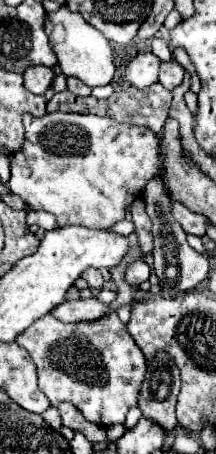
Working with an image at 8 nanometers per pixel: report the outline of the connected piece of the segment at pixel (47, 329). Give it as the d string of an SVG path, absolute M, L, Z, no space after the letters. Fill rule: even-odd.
M114 311L110 317L104 317L104 321L96 321L94 333L92 329L76 331L76 327L78 325L64 325L48 313L28 327L16 339L16 343L26 349L34 361L38 371L38 387L50 399L52 407L66 401L72 403L84 415L84 419L96 425L120 425L124 423L128 409L138 405L138 393L146 373L146 357L126 333L126 327L120 323ZM82 345L86 345L86 359L80 355L76 357L76 347L80 353Z

